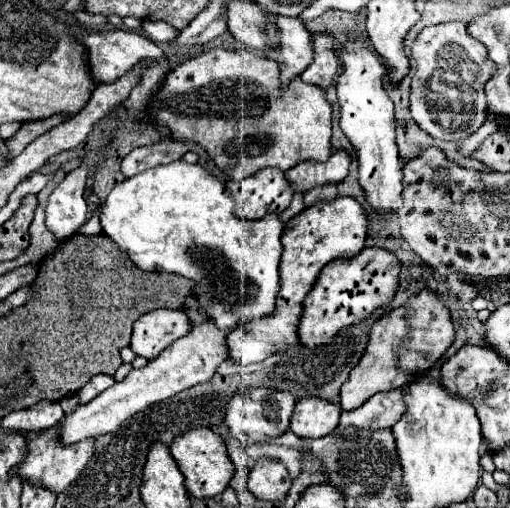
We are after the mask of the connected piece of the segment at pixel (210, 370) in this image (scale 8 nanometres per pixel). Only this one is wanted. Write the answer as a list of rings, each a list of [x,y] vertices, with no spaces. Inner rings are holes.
[[[205,321],[191,329],[191,333],[175,345],[169,345],[159,357],[151,359],[143,369],[133,369],[121,383],[115,383],[113,387],[105,389],[101,395],[97,395],[93,401],[79,405],[73,413],[67,413],[57,427],[61,429],[61,441],[65,445],[83,441],[87,437],[99,437],[105,433],[115,431],[123,421],[133,417],[135,413],[143,411],[145,407],[163,401],[183,389],[189,389],[193,385],[207,383],[215,377],[217,367],[225,361],[227,349],[223,349],[223,339],[229,331],[217,329],[213,321]]]

